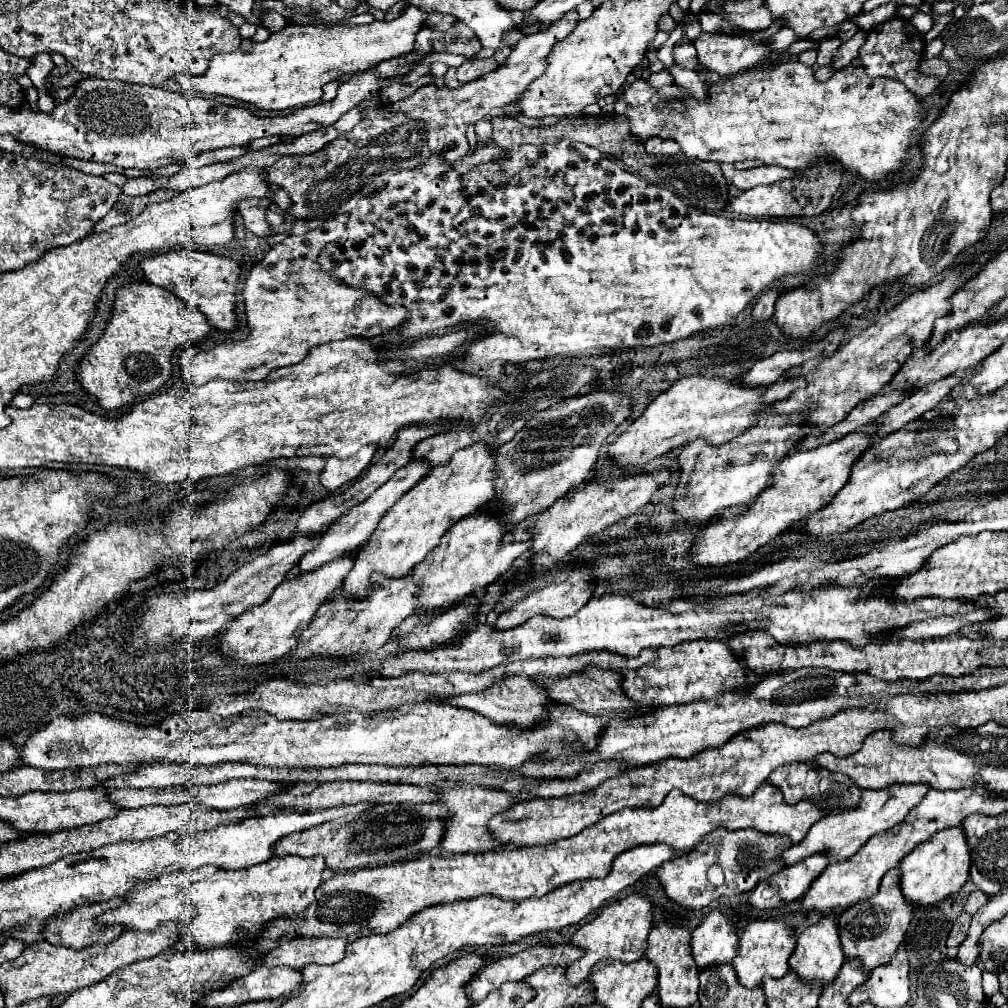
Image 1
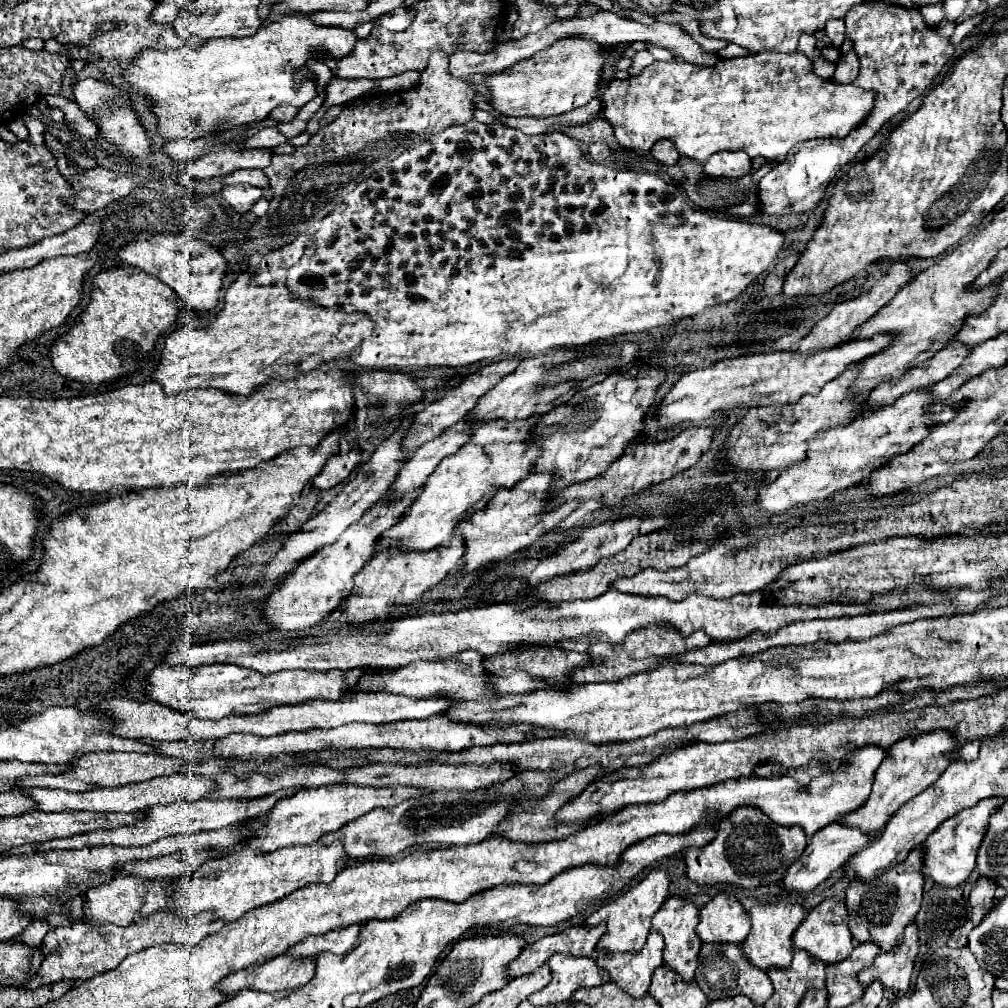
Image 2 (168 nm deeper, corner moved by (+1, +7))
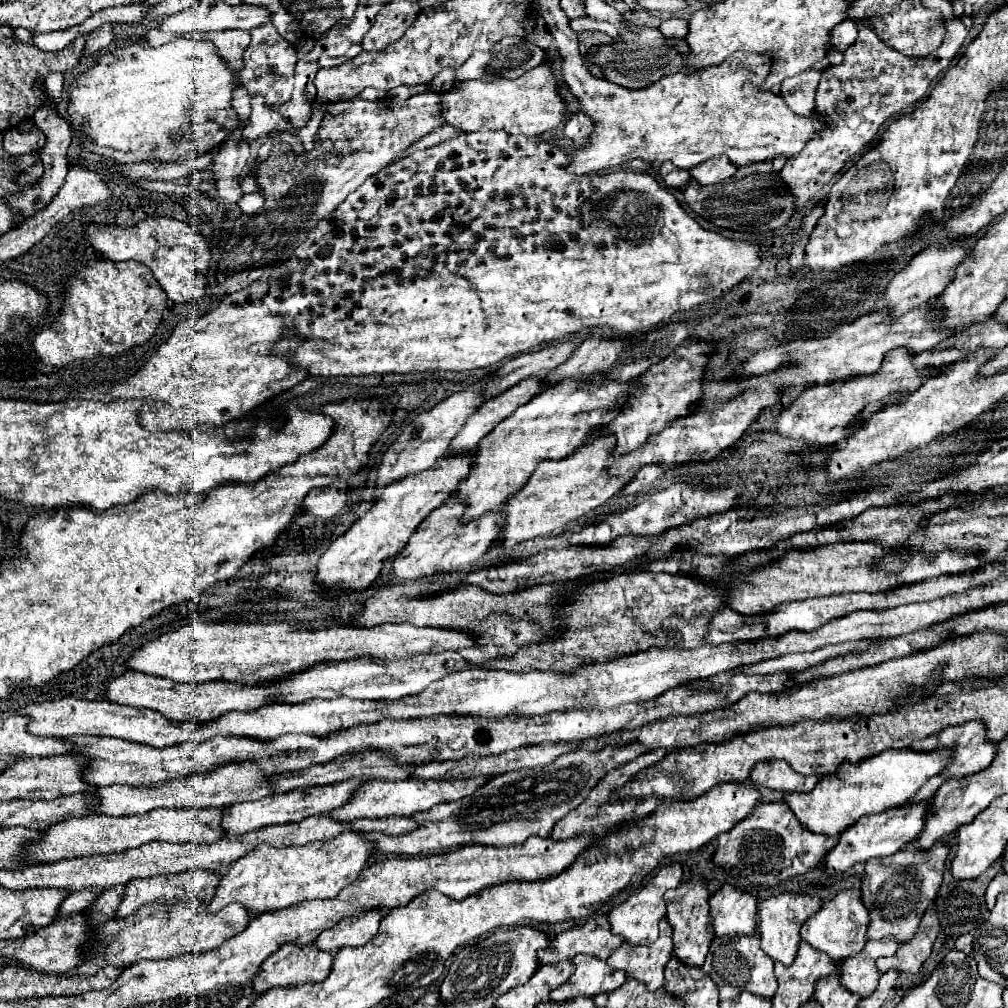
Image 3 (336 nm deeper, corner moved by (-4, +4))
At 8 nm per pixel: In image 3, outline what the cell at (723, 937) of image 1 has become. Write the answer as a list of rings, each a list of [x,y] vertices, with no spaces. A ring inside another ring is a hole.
[[[731,884],[721,886],[709,900],[715,936],[743,936],[757,932],[755,896]]]

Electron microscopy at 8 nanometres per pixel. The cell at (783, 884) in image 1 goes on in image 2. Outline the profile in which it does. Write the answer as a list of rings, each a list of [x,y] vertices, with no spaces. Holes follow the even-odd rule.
[[[830,823],[824,829],[820,829],[806,845],[802,857],[798,861],[794,861],[788,871],[782,877],[782,889],[786,891],[812,891],[816,885],[820,885],[824,879],[828,879],[828,875],[836,869],[840,869],[840,865],[844,865],[848,861],[848,857],[856,851],[860,851],[860,847],[868,845],[870,837],[862,831],[856,829],[848,829],[840,823]]]

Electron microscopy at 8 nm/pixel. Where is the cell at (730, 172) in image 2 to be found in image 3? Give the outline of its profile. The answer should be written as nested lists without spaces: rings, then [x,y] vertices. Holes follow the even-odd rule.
[[[717,156],[717,158],[709,158],[709,160],[693,166],[689,172],[691,172],[693,180],[697,180],[701,186],[711,186],[711,184],[731,178],[735,174],[735,170],[737,170],[737,166],[733,166],[729,162],[729,158]]]

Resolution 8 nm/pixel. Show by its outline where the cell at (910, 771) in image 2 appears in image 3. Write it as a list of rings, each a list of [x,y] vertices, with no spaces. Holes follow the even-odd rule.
[[[967,722],[967,724],[957,724],[957,726],[949,726],[929,738],[921,738],[917,742],[913,742],[913,750],[919,750],[919,752],[929,752],[929,750],[935,750],[935,748],[941,748],[941,746],[953,746],[955,754],[953,754],[953,766],[949,766],[947,770],[943,770],[941,774],[933,776],[931,780],[925,782],[925,786],[921,786],[921,790],[917,792],[915,798],[911,798],[909,802],[923,802],[923,800],[929,800],[933,798],[933,794],[941,788],[943,782],[947,782],[949,778],[965,778],[965,776],[971,776],[971,774],[977,774],[979,770],[983,770],[985,766],[989,766],[989,762],[997,756],[997,746],[989,740],[985,740],[985,724],[983,722]]]

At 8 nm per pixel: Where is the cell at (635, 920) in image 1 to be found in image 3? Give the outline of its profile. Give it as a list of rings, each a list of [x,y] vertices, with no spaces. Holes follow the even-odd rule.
[[[671,862],[659,870],[659,874],[641,890],[633,892],[621,906],[613,908],[609,914],[613,934],[619,934],[629,944],[651,944],[657,940],[657,924],[665,916],[665,892],[677,888],[683,878],[683,866],[679,862]]]

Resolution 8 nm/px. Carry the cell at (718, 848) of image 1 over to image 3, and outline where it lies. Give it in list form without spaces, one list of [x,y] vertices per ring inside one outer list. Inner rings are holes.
[[[759,804],[757,810],[745,818],[745,822],[739,822],[729,834],[721,834],[719,848],[713,856],[715,864],[729,864],[737,868],[743,876],[753,880],[753,884],[769,884],[775,886],[785,878],[805,874],[813,870],[821,858],[837,846],[837,836],[823,836],[813,834],[801,822],[797,822],[795,814],[781,804]]]

